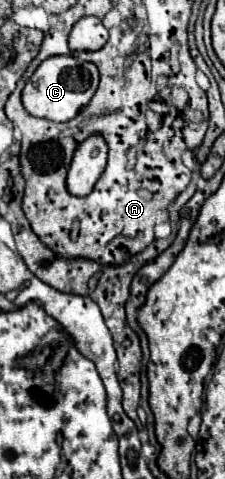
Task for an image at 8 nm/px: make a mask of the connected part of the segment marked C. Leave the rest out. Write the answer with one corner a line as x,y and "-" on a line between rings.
50,56
30,76
22,90
22,104
28,114
48,118
52,122
72,120
94,96
98,88
98,70
94,64
80,64
74,56

